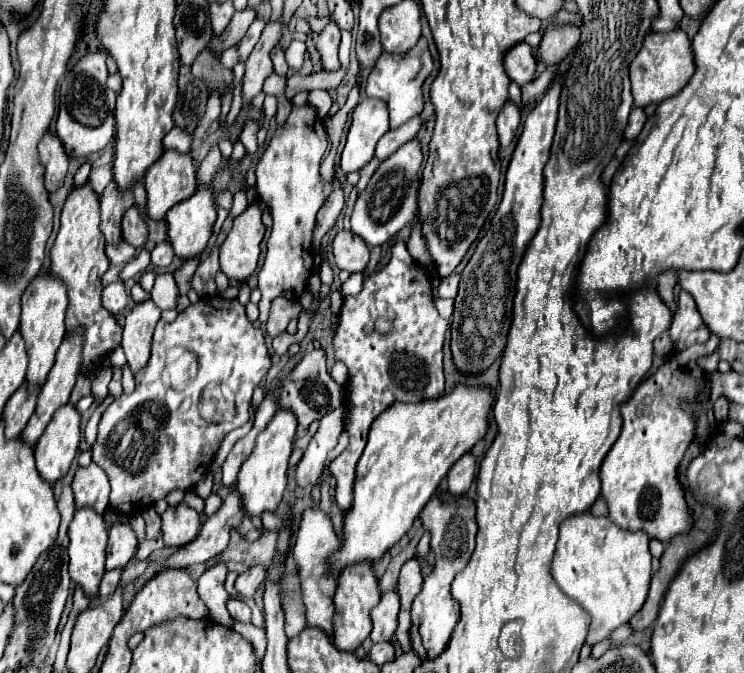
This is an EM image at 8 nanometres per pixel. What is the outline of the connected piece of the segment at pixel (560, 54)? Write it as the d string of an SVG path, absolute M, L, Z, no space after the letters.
M549 28L535 52L537 64L551 68L559 64L579 42L579 28Z

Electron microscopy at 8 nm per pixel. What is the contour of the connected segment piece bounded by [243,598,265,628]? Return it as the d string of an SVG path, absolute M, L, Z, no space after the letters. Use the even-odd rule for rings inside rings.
M243 598L243 600L251 609L251 623L263 628L263 624L265 624L265 620L263 620L263 610L257 606L253 598Z

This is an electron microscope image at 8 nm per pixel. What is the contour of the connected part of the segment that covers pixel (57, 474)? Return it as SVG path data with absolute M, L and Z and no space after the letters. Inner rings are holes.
M65 404L53 414L45 434L37 440L35 446L35 464L37 472L51 484L63 478L75 458L81 432L81 414L73 404Z

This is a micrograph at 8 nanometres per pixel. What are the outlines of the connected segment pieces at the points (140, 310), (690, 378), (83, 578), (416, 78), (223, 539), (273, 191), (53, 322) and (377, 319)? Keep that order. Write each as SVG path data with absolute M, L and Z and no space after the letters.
M149 300L135 304L125 316L121 348L125 350L127 364L131 370L143 368L147 364L151 352L151 334L155 324L159 322L159 316L161 310Z
M713 334L705 344L695 344L681 354L673 354L619 406L623 418L621 434L601 466L601 498L607 502L607 518L613 524L627 530L643 530L649 538L661 542L689 530L691 516L677 482L677 466L693 440L695 426L677 408L677 402L695 396L697 384L703 380L703 372L695 360L711 354L717 344L719 338Z
M89 506L75 510L73 522L69 526L69 576L79 584L87 598L97 596L99 582L105 574L105 546L107 546L107 524L101 514L89 510Z
M423 36L415 44L415 48L411 48L409 52L405 54L387 54L384 52L373 66L373 70L365 82L365 96L385 100L385 104L389 108L391 130L399 128L411 116L417 116L423 112L423 82L429 78L431 72L433 72L433 58L429 54L427 40Z
M233 490L221 504L221 508L209 516L209 520L201 526L197 540L179 548L169 560L167 568L187 568L191 564L207 562L219 556L227 544L231 530L239 530L245 518L245 506L241 506L241 494Z
M293 106L287 122L279 126L267 144L257 166L257 198L263 202L273 218L271 238L267 242L265 264L259 272L261 302L259 320L265 324L269 306L277 296L297 300L305 290L307 278L313 270L311 234L315 228L315 216L331 192L331 184L321 184L319 164L327 148L325 126L319 124L313 106Z
M39 274L29 290L21 296L21 324L19 332L25 340L27 354L29 354L29 372L27 382L29 386L41 386L55 362L55 352L65 336L65 308L67 308L67 290L59 278L51 274Z
M395 242L391 248L391 260L389 264L379 270L377 274L371 274L363 290L357 296L345 296L341 312L339 312L339 326L337 334L333 338L333 356L335 360L343 362L349 370L349 398L347 398L347 418L345 418L345 430L349 434L349 446L347 450L337 456L329 464L329 472L337 480L337 492L335 502L347 512L353 504L353 482L355 482L355 466L361 458L361 452L367 442L367 432L371 422L393 402L421 402L427 398L439 398L445 388L443 380L443 344L445 334L449 328L449 320L441 318L435 304L433 304L433 286L429 272L415 262L405 242Z

